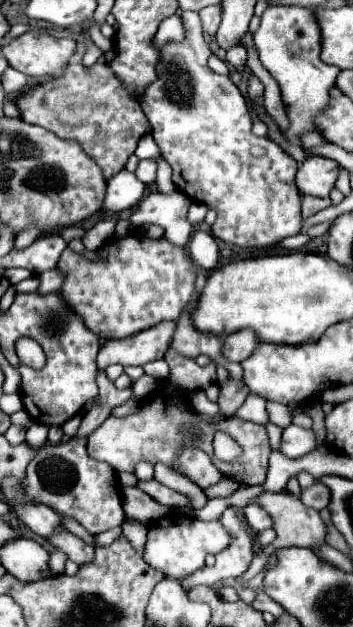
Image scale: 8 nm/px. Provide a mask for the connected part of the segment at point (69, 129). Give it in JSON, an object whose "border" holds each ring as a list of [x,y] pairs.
{"border":[[[72,62],[66,66],[62,76],[52,78],[18,98],[16,106],[28,124],[42,126],[58,138],[78,140],[84,152],[90,154],[102,168],[106,180],[126,166],[128,156],[136,150],[136,142],[148,128],[148,120],[140,104],[132,100],[108,64],[94,64],[86,68]]]}

